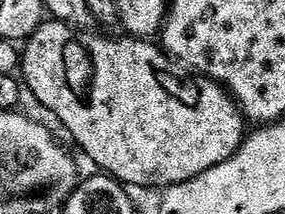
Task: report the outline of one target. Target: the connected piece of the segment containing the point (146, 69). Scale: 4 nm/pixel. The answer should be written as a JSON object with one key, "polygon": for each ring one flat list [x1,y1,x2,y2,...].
{"polygon":[[57,20,43,22,41,28,29,38,21,51,20,74,24,79,25,89,31,90,35,94,35,98,40,102,42,108,50,110,55,119,58,117,62,121,63,128,74,137,75,144,98,165,95,167,101,173,109,174,111,178,117,178,119,182,130,188,135,188,134,186,169,188,176,184,184,184,188,180,208,172,208,168,216,168,216,164,224,164,224,160,231,158,242,147,242,143,248,137,248,123,241,108,238,107,238,103,226,91,225,86,197,72,187,72,180,68,179,63,173,61,161,45,155,44,153,41,129,36,105,38,104,35,98,33,102,32,75,30,74,27,65,26,63,22]]}

